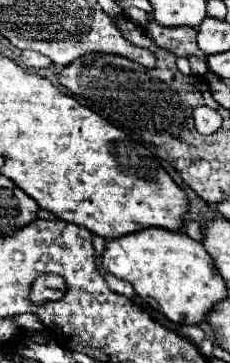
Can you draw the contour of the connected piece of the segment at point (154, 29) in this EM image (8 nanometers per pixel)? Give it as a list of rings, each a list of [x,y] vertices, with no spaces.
[[[147,23],[143,27],[143,31],[155,41],[159,43],[165,51],[171,51],[177,57],[187,57],[187,55],[199,55],[201,59],[207,61],[205,55],[201,55],[201,51],[197,51],[197,43],[195,43],[195,35],[197,29],[195,27],[161,27],[159,23]]]

